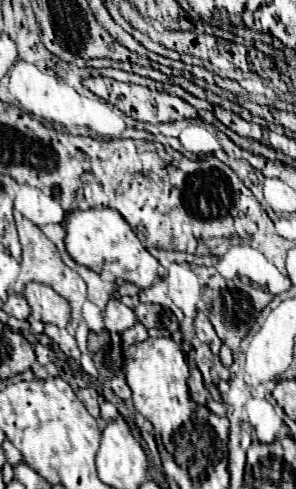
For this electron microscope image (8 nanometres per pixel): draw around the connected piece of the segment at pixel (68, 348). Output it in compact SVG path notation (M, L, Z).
M46 324L46 326L44 326L44 334L48 334L68 358L74 358L74 360L80 358L78 344L76 344L74 336L72 336L66 328L58 328L58 326L54 326L54 324Z

